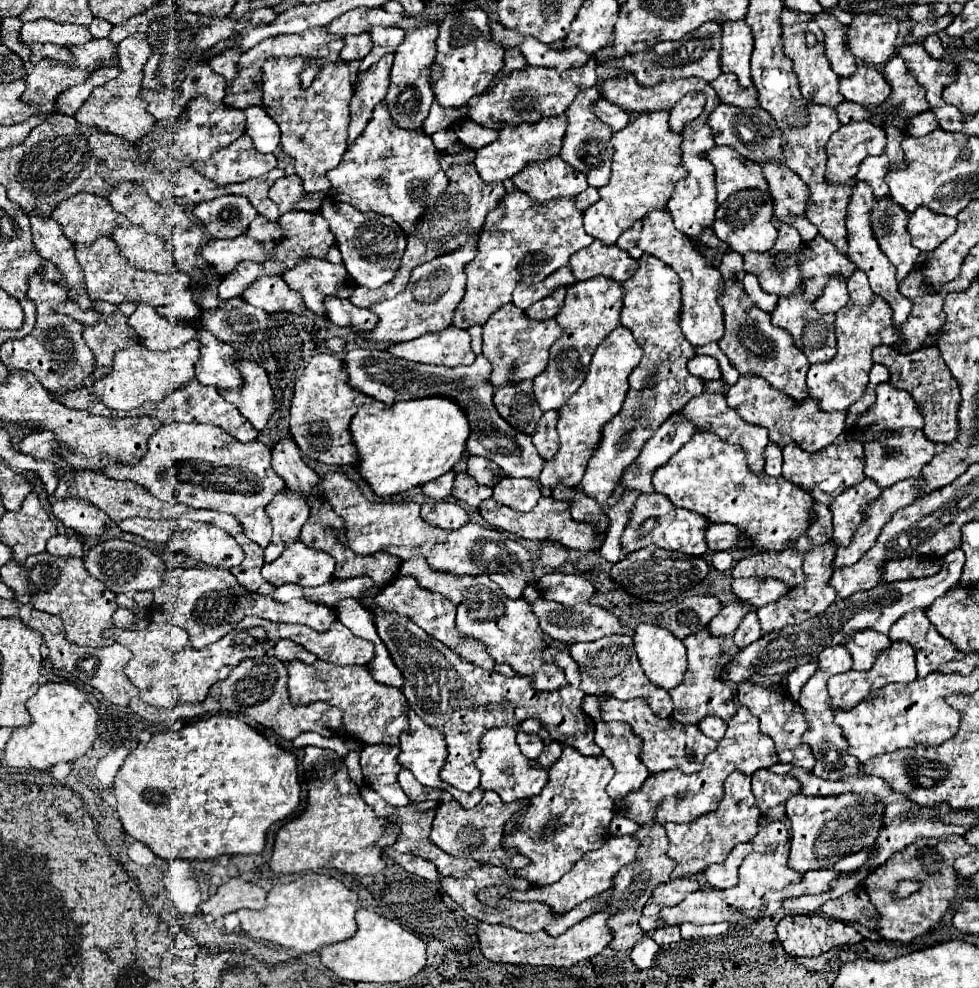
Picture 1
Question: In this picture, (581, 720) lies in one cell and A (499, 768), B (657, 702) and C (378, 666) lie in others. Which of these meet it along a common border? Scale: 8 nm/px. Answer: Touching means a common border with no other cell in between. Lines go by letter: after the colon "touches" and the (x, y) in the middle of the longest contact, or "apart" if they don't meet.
A: touches (480, 749)
B: touches (579, 671)
C: touches (394, 663)

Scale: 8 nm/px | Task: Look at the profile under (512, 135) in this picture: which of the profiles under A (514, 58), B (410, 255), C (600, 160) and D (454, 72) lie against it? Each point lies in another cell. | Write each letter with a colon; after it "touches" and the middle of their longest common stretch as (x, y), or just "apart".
A: apart
B: touches (479, 173)
C: touches (564, 131)
D: apart

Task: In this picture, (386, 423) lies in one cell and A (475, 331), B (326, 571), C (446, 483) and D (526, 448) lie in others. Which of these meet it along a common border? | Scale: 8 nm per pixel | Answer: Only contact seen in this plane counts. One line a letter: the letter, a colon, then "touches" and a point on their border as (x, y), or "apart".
A: apart
B: apart
C: touches (437, 477)
D: touches (445, 397)

